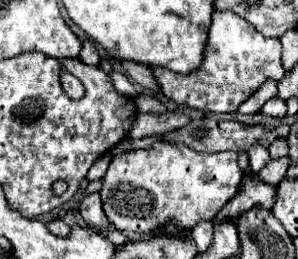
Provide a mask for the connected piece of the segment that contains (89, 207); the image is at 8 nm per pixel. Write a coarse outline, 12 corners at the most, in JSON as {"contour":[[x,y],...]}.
{"contour":[[100,194],[80,202],[80,216],[88,226],[108,230]]}

